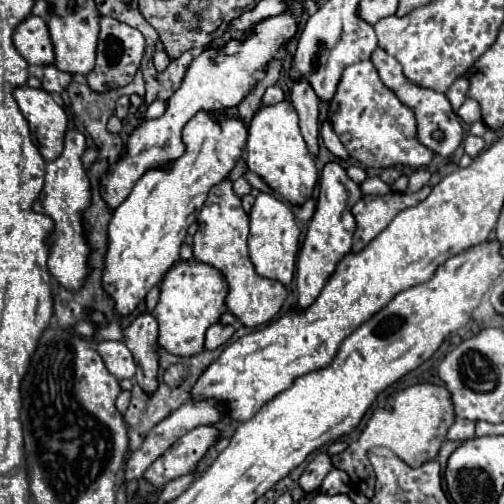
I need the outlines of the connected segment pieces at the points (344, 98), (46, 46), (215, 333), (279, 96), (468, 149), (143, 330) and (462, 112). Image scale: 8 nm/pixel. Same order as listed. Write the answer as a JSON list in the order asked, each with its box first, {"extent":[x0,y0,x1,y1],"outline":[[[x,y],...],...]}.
[{"extent":[329,60,433,168],"outline":[[[371,60],[351,64],[343,72],[335,96],[329,102],[329,120],[335,134],[351,154],[351,158],[363,162],[365,166],[419,168],[431,162],[433,152],[417,142],[413,112],[407,106],[403,106],[391,90],[383,86],[377,68],[373,66]]]},{"extent":[13,16,53,64],"outline":[[[27,16],[13,32],[13,44],[27,64],[53,64],[53,44],[43,18]]]},{"extent":[205,324,235,350],"outline":[[[213,324],[207,330],[205,336],[205,350],[217,350],[219,346],[223,346],[231,336],[233,336],[235,328],[233,326],[225,326],[225,324]]]},{"extent":[263,86,285,104],"outline":[[[271,86],[271,88],[267,88],[267,92],[265,92],[265,96],[263,96],[263,104],[277,104],[277,102],[281,102],[283,98],[285,98],[283,90],[281,90],[279,86]]]},{"extent":[463,134,487,158],"outline":[[[469,134],[467,138],[465,138],[465,142],[463,142],[463,148],[465,148],[465,154],[469,154],[471,158],[475,158],[477,154],[480,154],[487,144],[485,144],[485,140],[481,138],[481,136],[473,136],[473,134]]]},{"extent":[125,314,159,396],"outline":[[[151,314],[137,316],[127,328],[125,328],[125,346],[131,350],[137,374],[135,380],[141,386],[143,392],[149,396],[155,394],[155,388],[159,386],[159,344],[157,344],[157,322]]]},{"extent":[457,98,481,124],"outline":[[[467,98],[465,102],[463,102],[463,106],[457,110],[457,116],[463,120],[463,122],[467,122],[467,124],[473,124],[473,122],[477,122],[477,120],[481,120],[481,112],[479,112],[479,104],[475,102],[475,100],[471,100],[471,98]]]}]

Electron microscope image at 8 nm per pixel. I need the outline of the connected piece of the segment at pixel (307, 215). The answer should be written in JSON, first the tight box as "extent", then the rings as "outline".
{"extent":[291,200,315,222],"outline":[[[307,200],[307,202],[305,202],[305,204],[301,204],[301,206],[291,204],[291,208],[293,208],[293,212],[295,212],[295,218],[297,218],[297,220],[309,222],[309,220],[311,220],[311,216],[313,216],[313,212],[315,212],[315,202],[313,202],[313,200]]]}

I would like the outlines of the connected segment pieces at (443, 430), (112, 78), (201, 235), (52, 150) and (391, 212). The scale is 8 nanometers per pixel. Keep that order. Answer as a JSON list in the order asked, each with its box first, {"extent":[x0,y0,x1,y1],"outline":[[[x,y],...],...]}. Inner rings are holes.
[{"extent":[331,384,455,498],"outline":[[[435,384],[409,386],[409,388],[393,394],[391,398],[387,398],[385,406],[373,412],[371,420],[367,422],[361,436],[353,442],[353,446],[349,444],[341,454],[331,456],[331,462],[335,468],[341,468],[349,474],[351,484],[359,492],[363,492],[367,498],[371,498],[373,490],[375,490],[375,472],[367,458],[367,452],[371,448],[375,448],[375,446],[389,448],[405,464],[409,464],[413,468],[421,466],[423,462],[429,462],[437,456],[453,420],[455,420],[453,404],[451,404],[451,396],[445,386],[435,386]]]},{"extent":[87,16,145,92],"outline":[[[101,16],[101,32],[99,32],[99,44],[97,44],[97,64],[95,68],[87,74],[87,84],[93,92],[109,92],[111,88],[121,88],[127,86],[145,52],[145,40],[143,34],[129,24],[123,24],[111,16]]]},{"extent":[193,178,287,328],"outline":[[[225,178],[217,186],[209,190],[209,198],[199,212],[199,230],[193,236],[193,256],[199,262],[211,264],[223,272],[229,282],[227,294],[227,308],[235,314],[245,326],[255,328],[269,322],[283,306],[287,298],[287,290],[281,282],[263,278],[255,272],[255,266],[249,258],[247,248],[247,234],[249,234],[249,216],[243,210],[241,198],[233,192],[233,182]],[[201,220],[201,222],[199,222]]]},{"extent":[13,86,67,162],"outline":[[[19,86],[13,90],[23,118],[29,122],[35,146],[41,156],[49,162],[63,152],[63,136],[67,132],[67,114],[41,88]]]},{"extent":[351,186,431,252],"outline":[[[423,186],[415,194],[407,192],[391,192],[385,196],[363,196],[353,206],[353,216],[357,220],[357,230],[353,234],[353,248],[351,252],[359,252],[359,248],[365,248],[387,224],[397,216],[403,208],[411,208],[419,202],[423,202],[431,192],[431,186]]]}]

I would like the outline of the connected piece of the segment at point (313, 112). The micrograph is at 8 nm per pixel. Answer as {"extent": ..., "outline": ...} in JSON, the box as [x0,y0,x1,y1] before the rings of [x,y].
{"extent":[291,76,319,154],"outline":[[[303,76],[295,80],[291,88],[291,102],[299,114],[299,126],[301,134],[307,142],[307,148],[311,154],[317,154],[317,140],[319,140],[319,98],[315,96],[315,90]]]}

